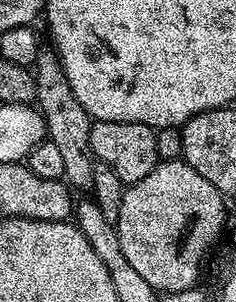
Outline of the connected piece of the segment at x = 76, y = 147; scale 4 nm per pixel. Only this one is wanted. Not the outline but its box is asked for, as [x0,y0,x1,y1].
[34,50,97,192]

